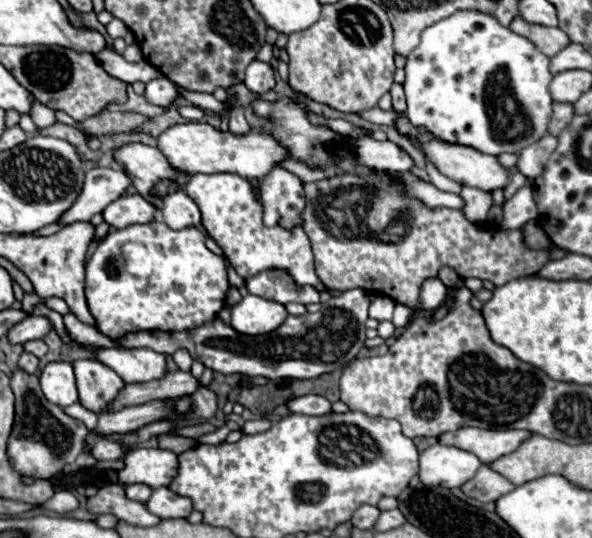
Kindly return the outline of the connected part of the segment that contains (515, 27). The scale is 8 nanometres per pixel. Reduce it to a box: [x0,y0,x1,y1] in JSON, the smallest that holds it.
[509,17,569,57]

